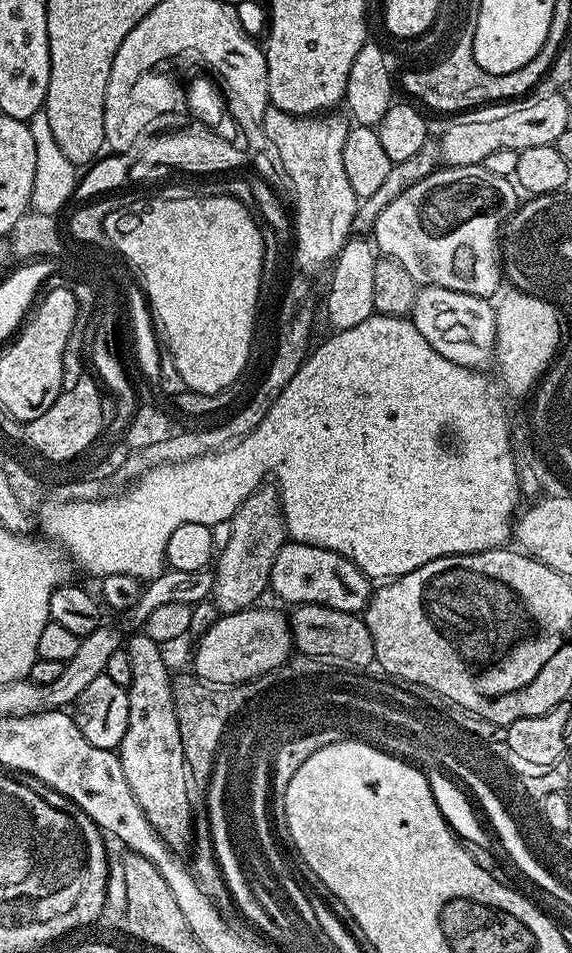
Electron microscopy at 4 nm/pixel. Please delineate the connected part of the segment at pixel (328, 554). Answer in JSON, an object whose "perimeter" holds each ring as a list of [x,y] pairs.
{"perimeter":[[[286,542],[273,560],[270,588],[272,592],[276,591],[288,603],[288,606],[322,604],[334,610],[360,614],[368,607],[368,601],[374,595],[373,585],[368,585],[368,580],[370,581],[369,573],[348,556],[338,554],[329,548],[319,548],[313,544]]]}

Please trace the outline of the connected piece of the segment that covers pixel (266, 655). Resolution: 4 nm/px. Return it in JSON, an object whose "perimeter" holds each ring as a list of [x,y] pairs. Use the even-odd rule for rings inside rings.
{"perimeter":[[[251,606],[236,613],[221,615],[211,629],[199,637],[195,675],[209,682],[238,683],[266,675],[273,664],[283,664],[294,648],[287,615],[272,608]]]}

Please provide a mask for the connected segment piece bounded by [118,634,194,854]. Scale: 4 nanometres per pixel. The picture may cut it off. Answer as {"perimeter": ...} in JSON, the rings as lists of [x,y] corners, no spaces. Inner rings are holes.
{"perimeter":[[[136,634],[132,641],[130,639],[126,644],[126,651],[132,658],[132,683],[130,685],[131,691],[134,693],[134,735],[129,734],[124,737],[123,742],[120,744],[118,749],[118,755],[120,757],[120,762],[122,764],[122,770],[125,771],[125,776],[128,779],[129,785],[133,790],[133,794],[136,796],[137,802],[141,806],[141,810],[144,811],[146,818],[149,822],[153,824],[153,830],[157,832],[158,835],[165,840],[165,842],[174,851],[184,854],[187,853],[187,848],[189,851],[190,845],[194,840],[194,833],[192,834],[192,800],[188,797],[188,792],[190,793],[190,777],[188,775],[188,757],[184,754],[183,738],[182,734],[179,732],[179,718],[177,716],[177,700],[172,694],[172,684],[173,677],[168,677],[168,664],[164,661],[164,656],[162,653],[161,645],[157,644],[151,636],[147,634]]]}

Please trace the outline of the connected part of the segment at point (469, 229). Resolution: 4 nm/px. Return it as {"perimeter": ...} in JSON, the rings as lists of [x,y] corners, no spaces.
{"perimeter":[[[483,166],[441,167],[417,184],[398,194],[374,225],[374,243],[385,257],[397,260],[421,285],[449,288],[480,297],[491,296],[496,284],[496,259],[493,232],[501,232],[506,221],[518,208],[518,188],[509,177],[491,173]]]}

